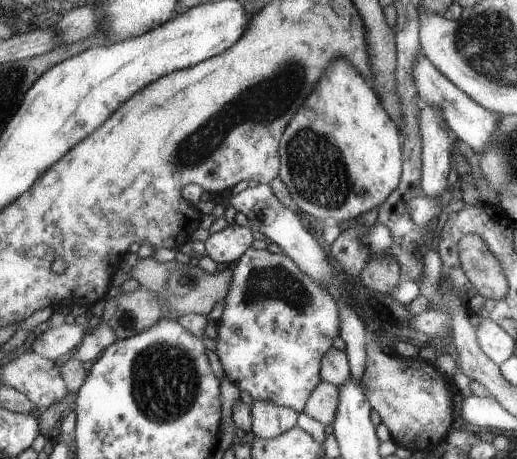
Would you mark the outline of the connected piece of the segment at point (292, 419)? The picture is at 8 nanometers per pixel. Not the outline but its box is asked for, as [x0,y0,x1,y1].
[251,400,299,440]

